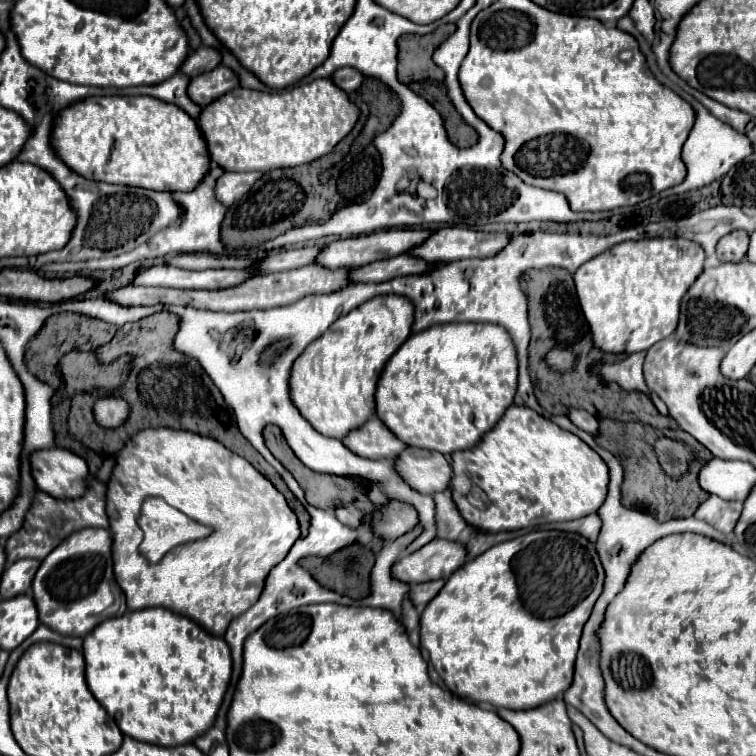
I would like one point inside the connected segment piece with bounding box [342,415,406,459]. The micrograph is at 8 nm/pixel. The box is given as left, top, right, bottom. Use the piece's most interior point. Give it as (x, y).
(373, 440)

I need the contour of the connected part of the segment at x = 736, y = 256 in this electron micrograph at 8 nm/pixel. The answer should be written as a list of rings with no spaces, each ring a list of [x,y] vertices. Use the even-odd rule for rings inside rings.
[[[734,231],[724,235],[718,245],[716,245],[716,255],[720,261],[730,261],[730,263],[738,263],[746,257],[748,251],[748,243],[750,237],[746,231]]]

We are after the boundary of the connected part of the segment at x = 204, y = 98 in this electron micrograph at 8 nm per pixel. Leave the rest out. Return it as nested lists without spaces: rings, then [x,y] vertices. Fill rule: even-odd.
[[[218,65],[216,69],[212,69],[208,73],[192,77],[186,93],[196,105],[204,107],[234,87],[238,87],[238,77],[234,75],[234,71]]]

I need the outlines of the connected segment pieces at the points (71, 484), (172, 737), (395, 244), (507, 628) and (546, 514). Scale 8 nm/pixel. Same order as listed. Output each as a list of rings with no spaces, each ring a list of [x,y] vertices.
[[[60,449],[30,453],[32,477],[38,489],[56,499],[78,499],[88,489],[88,465],[82,457]]]
[[[162,607],[128,611],[120,617],[102,621],[84,637],[82,655],[86,661],[88,689],[116,721],[120,731],[128,737],[136,737],[138,741],[164,747],[192,743],[200,733],[210,729],[232,673],[232,657],[224,637],[216,637],[192,619]]]
[[[388,229],[388,231],[378,231],[378,233],[370,233],[364,237],[350,237],[350,239],[338,239],[332,241],[330,245],[326,245],[324,249],[318,251],[314,263],[324,265],[326,269],[340,269],[340,267],[356,267],[356,265],[368,265],[372,261],[380,261],[384,257],[396,257],[400,253],[406,253],[410,247],[420,245],[426,237],[430,235],[430,231],[410,231],[410,229]]]
[[[532,531],[494,545],[450,575],[420,615],[420,647],[428,653],[428,661],[450,693],[494,707],[532,709],[568,689],[584,621],[590,617],[604,583],[594,545],[582,537],[576,545],[578,551],[574,551],[574,541],[558,537],[556,531]]]
[[[510,405],[490,433],[472,449],[450,455],[452,501],[464,521],[486,533],[516,531],[542,523],[574,521],[600,509],[608,491],[608,467],[582,439],[560,429],[528,407]]]

